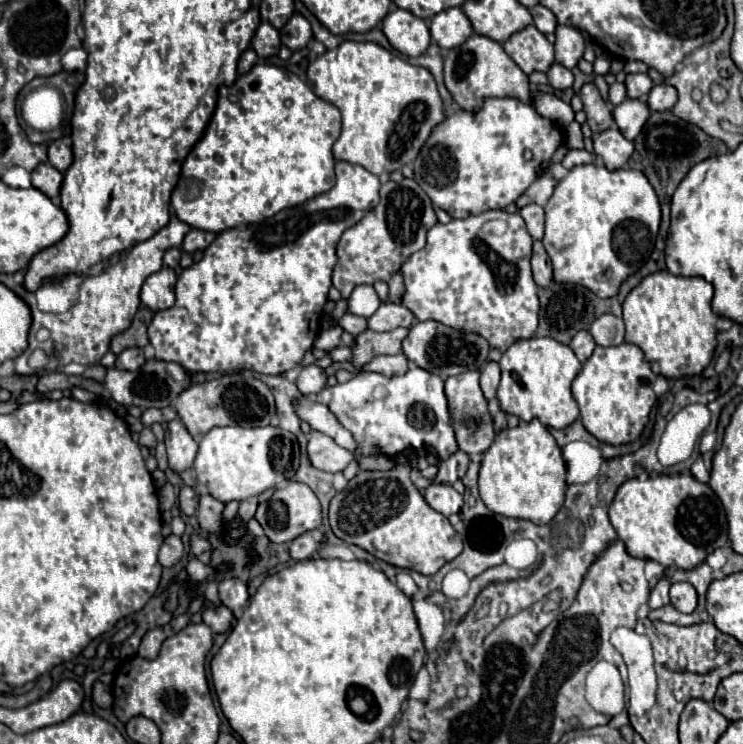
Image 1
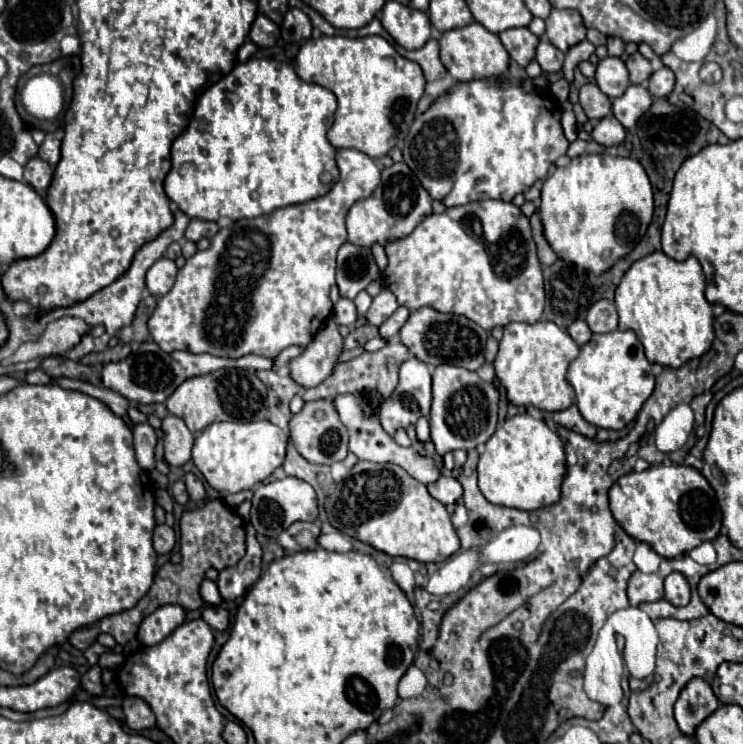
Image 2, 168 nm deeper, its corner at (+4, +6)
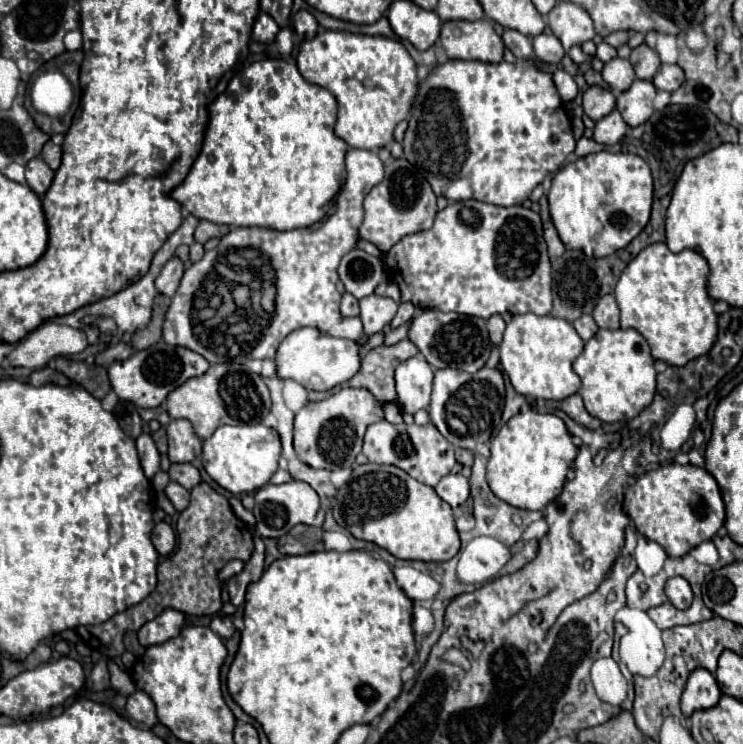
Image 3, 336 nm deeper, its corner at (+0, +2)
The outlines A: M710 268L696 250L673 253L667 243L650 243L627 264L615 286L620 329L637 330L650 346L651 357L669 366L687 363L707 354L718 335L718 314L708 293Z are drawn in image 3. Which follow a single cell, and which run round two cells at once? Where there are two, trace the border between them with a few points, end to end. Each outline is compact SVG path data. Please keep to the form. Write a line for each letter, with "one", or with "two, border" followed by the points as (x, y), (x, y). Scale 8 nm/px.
A: one

